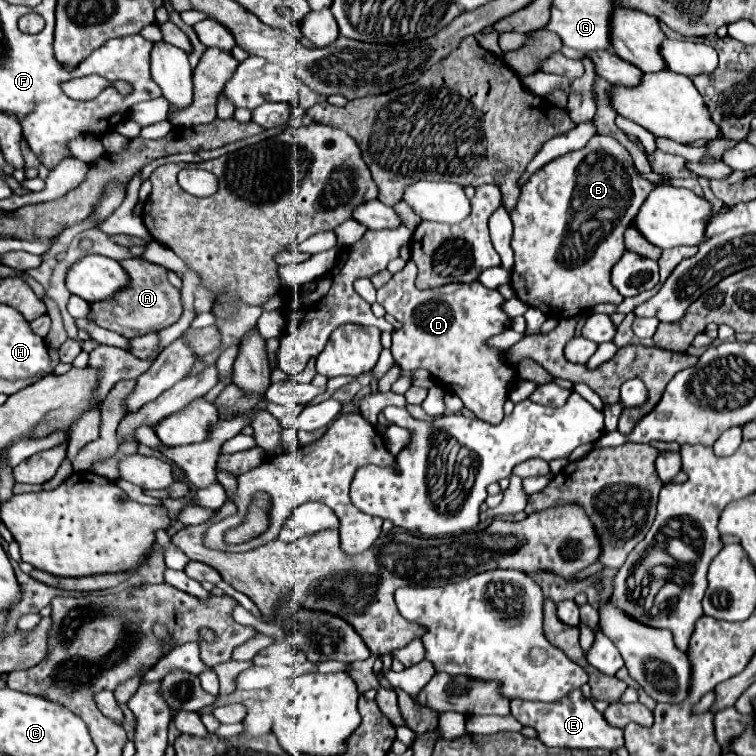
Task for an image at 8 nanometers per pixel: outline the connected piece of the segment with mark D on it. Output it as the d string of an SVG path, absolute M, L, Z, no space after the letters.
M407 261L405 269L395 273L387 285L383 285L377 291L377 303L385 307L387 313L391 313L397 321L403 323L401 329L393 333L393 357L401 365L401 369L427 369L431 371L433 377L437 377L447 389L457 393L465 407L477 415L477 419L487 421L491 425L497 425L505 415L503 415L503 403L507 401L509 389L513 385L513 371L507 363L499 361L499 351L491 349L485 345L485 341L505 329L511 327L511 319L501 311L503 297L495 289L487 289L483 283L449 283L443 287L427 289L421 291L415 287L415 277L417 277L417 265L413 261Z

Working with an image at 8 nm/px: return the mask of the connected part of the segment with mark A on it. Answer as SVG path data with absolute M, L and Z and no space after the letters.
M131 257L121 261L123 269L127 269L131 283L125 291L121 291L121 297L111 297L107 301L97 301L91 305L93 309L93 321L109 331L115 331L127 339L161 331L169 325L173 325L181 315L181 297L179 291L169 283L167 273L169 269L151 263L143 257Z

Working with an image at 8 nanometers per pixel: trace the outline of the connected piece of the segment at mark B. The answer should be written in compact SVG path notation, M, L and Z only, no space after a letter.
M595 135L583 149L571 151L543 165L521 189L517 207L511 211L515 265L511 286L525 305L537 307L547 317L575 317L597 303L619 305L623 295L611 285L611 267L625 253L623 233L635 219L647 195L655 189L651 181L639 175L629 151L613 137Z

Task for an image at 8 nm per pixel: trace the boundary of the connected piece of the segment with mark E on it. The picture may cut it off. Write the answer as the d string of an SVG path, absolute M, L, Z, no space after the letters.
M577 689L569 695L565 695L561 701L555 703L531 703L531 701L521 701L513 699L511 701L511 715L521 723L537 729L539 739L547 747L567 747L567 749L607 749L607 751L617 751L619 747L625 745L623 741L623 731L617 727L611 727L603 713L599 713L589 699L583 697L583 693Z

